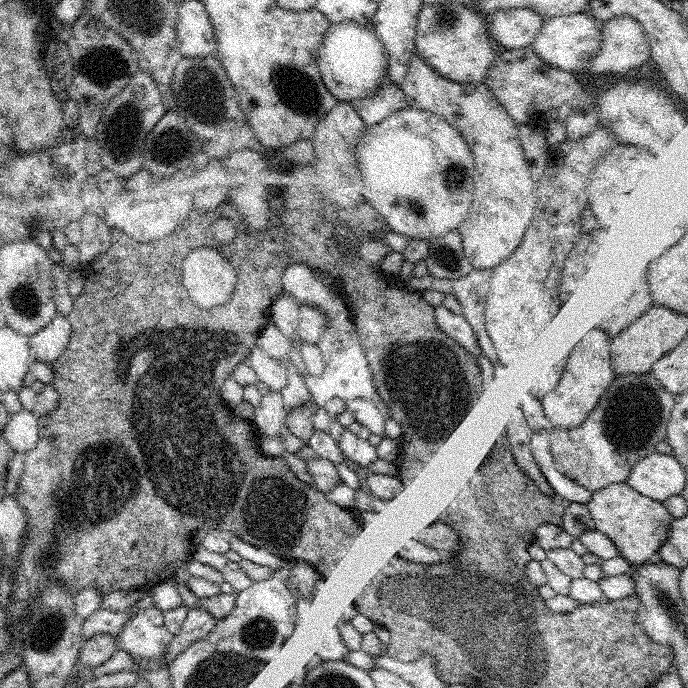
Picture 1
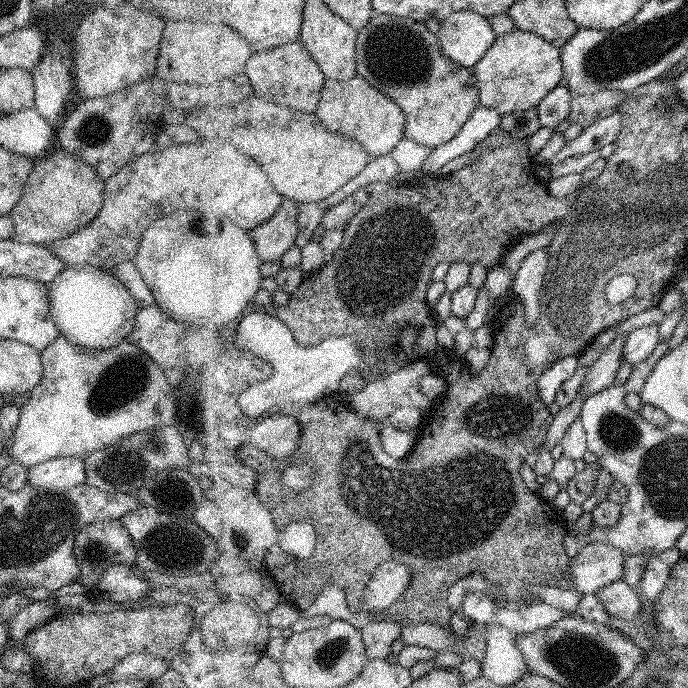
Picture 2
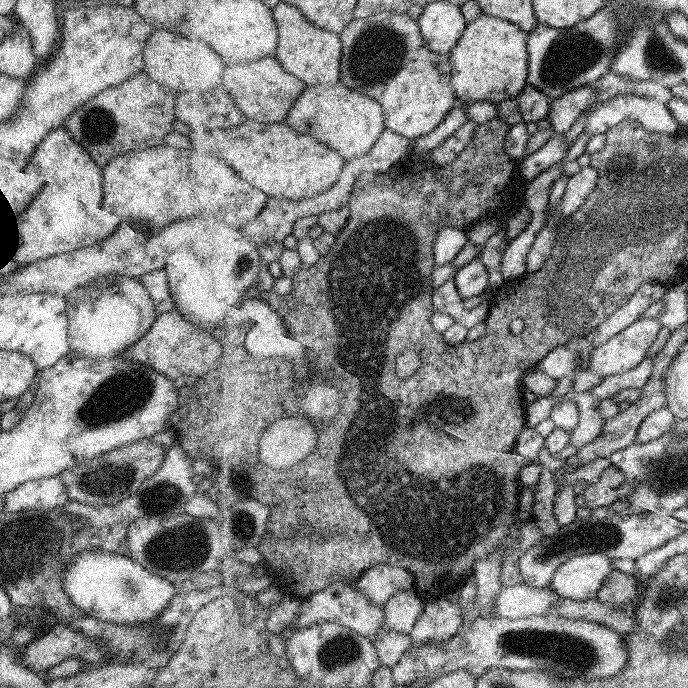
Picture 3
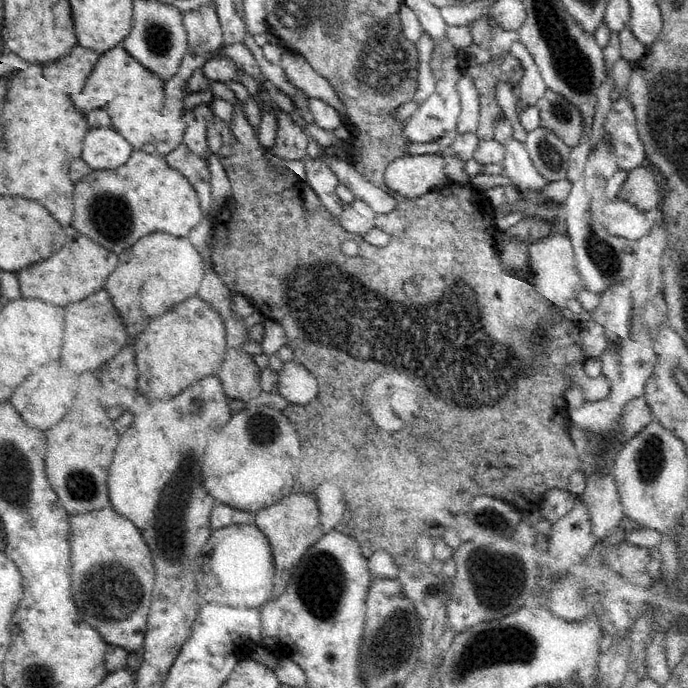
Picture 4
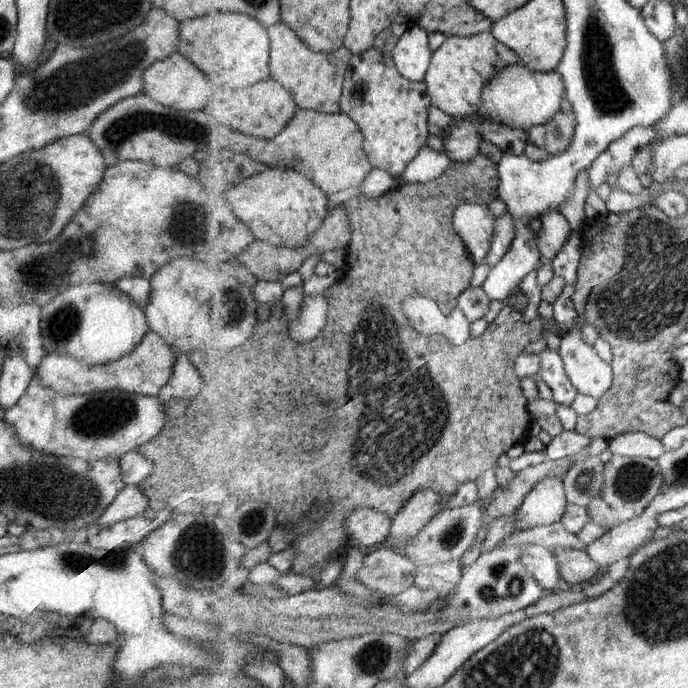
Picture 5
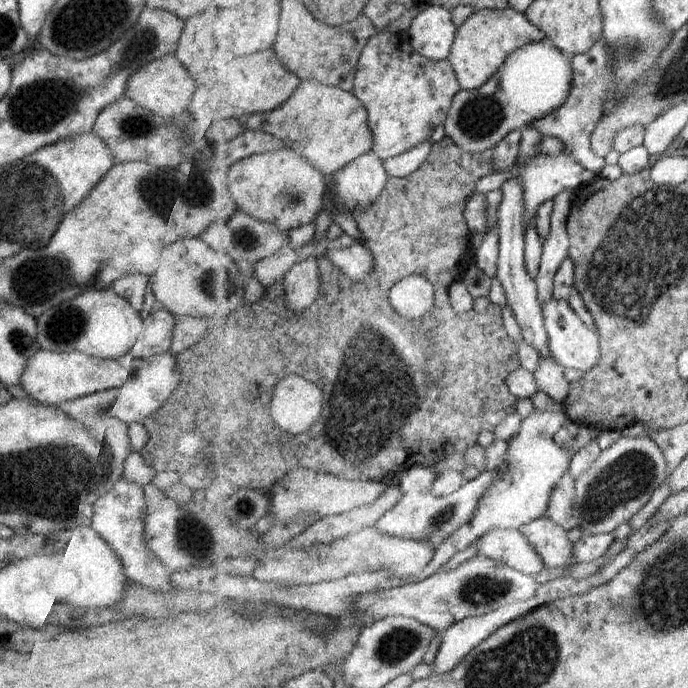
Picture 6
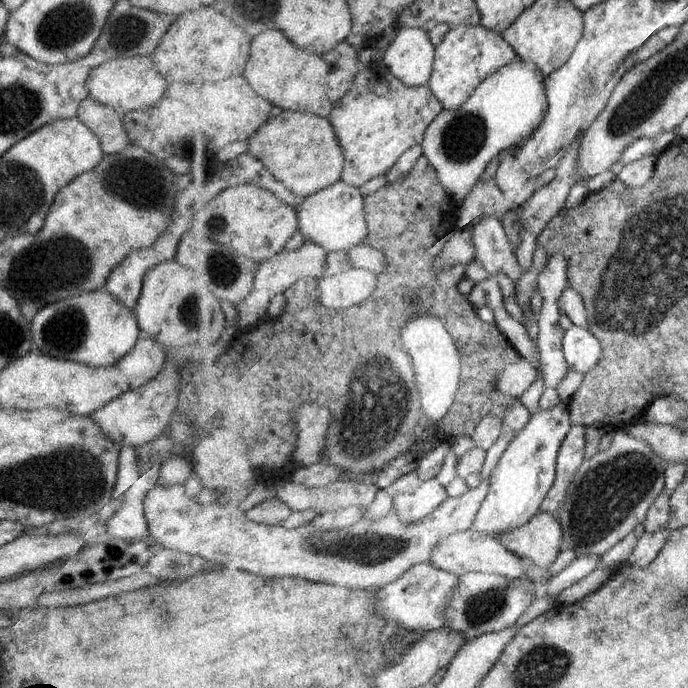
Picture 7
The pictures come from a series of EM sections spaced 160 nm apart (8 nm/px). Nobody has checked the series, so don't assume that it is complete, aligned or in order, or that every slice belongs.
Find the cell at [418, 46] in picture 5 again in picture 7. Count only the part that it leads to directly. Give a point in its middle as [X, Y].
[411, 56]

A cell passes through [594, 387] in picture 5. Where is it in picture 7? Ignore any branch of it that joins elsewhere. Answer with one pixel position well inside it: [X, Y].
[583, 351]

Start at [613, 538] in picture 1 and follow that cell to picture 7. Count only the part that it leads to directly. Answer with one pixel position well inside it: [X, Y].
[466, 56]

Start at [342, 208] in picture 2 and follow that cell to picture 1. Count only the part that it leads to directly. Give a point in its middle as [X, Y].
[517, 433]

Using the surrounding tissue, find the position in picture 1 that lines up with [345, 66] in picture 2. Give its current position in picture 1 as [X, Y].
[618, 358]

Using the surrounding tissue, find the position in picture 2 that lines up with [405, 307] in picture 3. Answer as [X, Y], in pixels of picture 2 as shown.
[410, 314]

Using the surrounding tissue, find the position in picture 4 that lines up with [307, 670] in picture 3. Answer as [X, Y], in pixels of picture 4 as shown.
[650, 513]

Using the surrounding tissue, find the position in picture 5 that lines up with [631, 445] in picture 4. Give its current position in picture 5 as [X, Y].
[356, 628]

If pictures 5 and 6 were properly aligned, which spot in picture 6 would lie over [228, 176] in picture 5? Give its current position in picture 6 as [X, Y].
[234, 146]

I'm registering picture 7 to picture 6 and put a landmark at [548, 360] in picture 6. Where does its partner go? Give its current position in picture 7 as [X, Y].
[558, 366]

